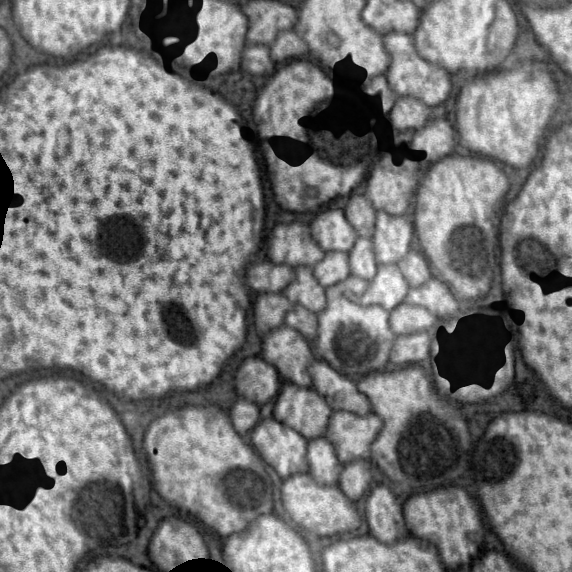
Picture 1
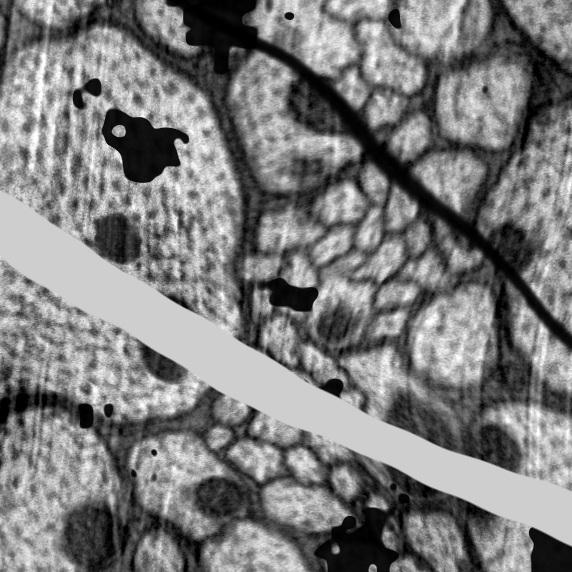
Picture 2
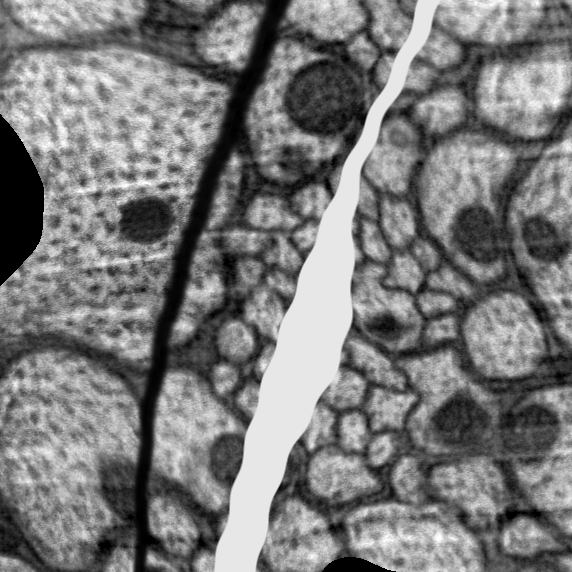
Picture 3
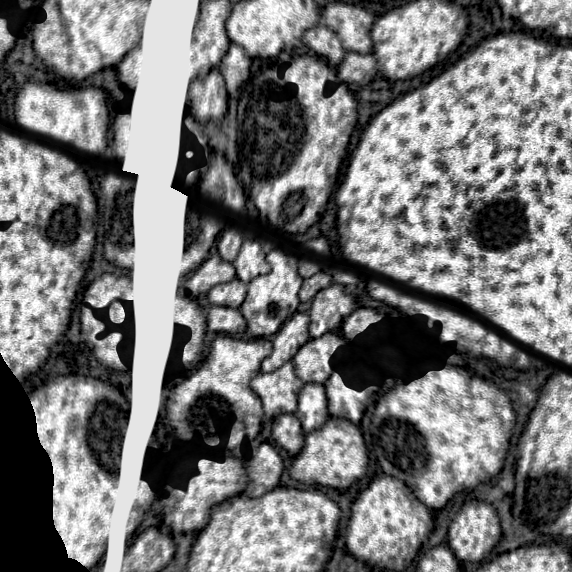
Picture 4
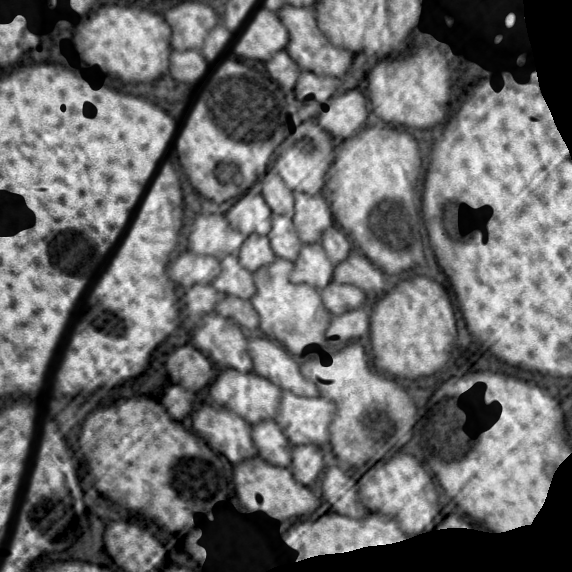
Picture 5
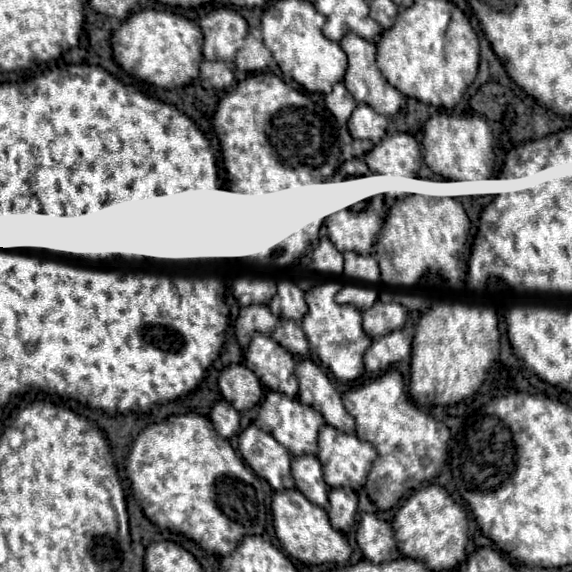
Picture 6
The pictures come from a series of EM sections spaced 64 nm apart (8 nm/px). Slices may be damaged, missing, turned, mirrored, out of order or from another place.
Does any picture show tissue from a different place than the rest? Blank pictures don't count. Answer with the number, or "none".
none

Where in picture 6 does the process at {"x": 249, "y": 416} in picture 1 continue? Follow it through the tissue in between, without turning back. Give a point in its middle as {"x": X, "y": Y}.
{"x": 225, "y": 419}

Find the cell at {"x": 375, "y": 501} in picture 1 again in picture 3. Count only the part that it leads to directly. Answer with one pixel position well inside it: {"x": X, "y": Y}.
{"x": 409, "y": 481}

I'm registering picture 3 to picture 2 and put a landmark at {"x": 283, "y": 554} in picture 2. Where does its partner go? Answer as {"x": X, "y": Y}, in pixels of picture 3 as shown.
{"x": 319, "y": 526}

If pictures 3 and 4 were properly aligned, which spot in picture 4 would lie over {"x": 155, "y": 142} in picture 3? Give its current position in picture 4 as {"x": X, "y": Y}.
{"x": 493, "y": 134}

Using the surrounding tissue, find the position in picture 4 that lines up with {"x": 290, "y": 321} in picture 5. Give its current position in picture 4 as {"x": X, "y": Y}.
{"x": 274, "y": 305}

